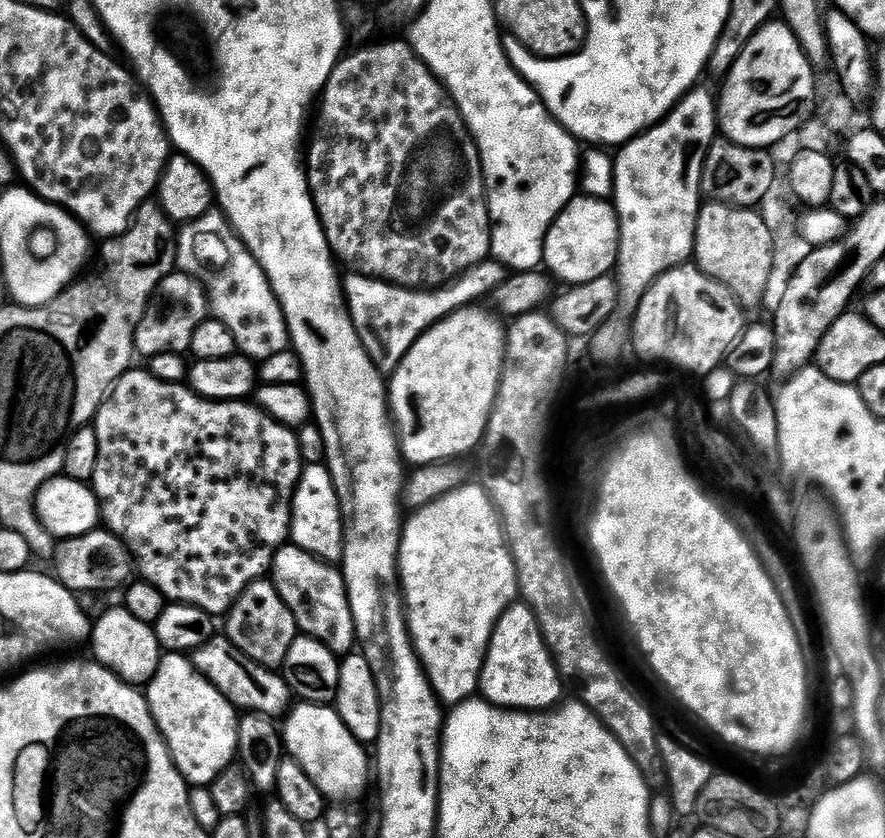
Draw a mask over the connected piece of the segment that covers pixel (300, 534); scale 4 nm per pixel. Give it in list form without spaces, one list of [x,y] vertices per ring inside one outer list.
[[[309,463],[300,475],[296,493],[292,499],[291,543],[317,556],[325,562],[340,562],[344,558],[344,533],[346,512],[341,507],[332,471],[323,463]]]

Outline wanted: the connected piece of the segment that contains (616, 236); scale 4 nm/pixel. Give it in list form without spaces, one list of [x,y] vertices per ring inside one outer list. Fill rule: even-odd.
[[[578,194],[565,206],[562,214],[544,239],[544,264],[553,277],[565,280],[565,285],[594,282],[594,278],[609,275],[620,258],[620,217],[608,200]]]

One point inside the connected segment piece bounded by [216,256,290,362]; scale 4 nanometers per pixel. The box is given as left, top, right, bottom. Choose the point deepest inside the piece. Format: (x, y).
(255, 317)

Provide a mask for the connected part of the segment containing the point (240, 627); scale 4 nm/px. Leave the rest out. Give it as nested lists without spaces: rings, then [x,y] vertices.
[[[268,578],[255,580],[250,586],[246,586],[244,593],[228,609],[227,620],[226,635],[234,642],[234,646],[238,646],[242,654],[254,658],[254,662],[273,670],[283,665],[285,658],[290,654],[290,646],[294,646],[298,635],[296,619],[290,606],[286,606],[286,602],[278,594],[276,585]]]

